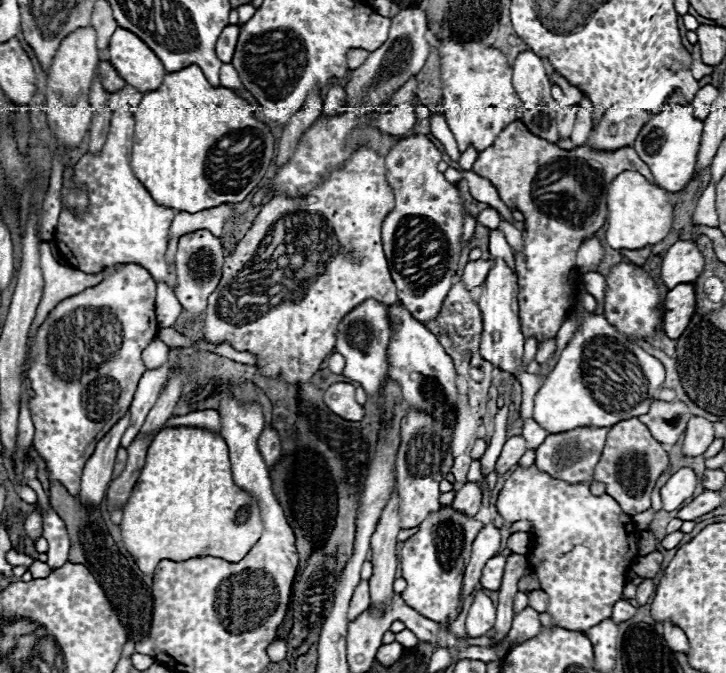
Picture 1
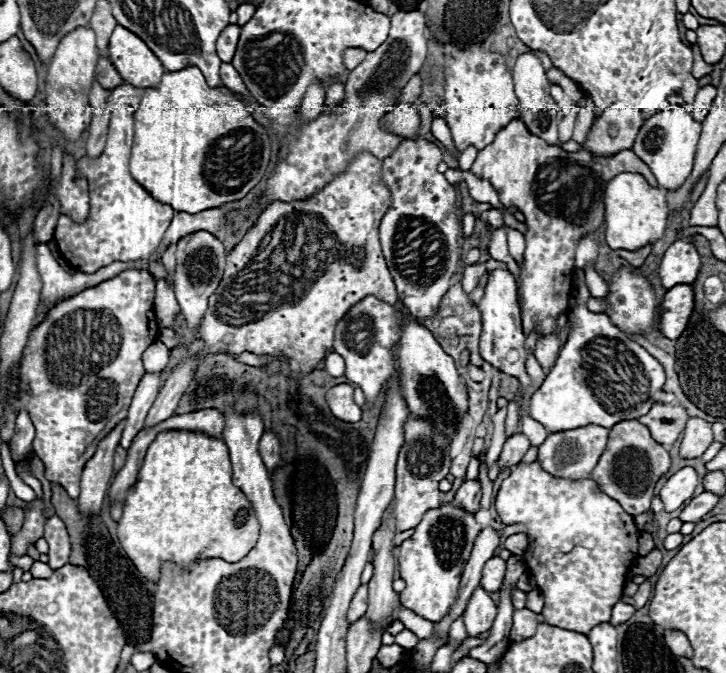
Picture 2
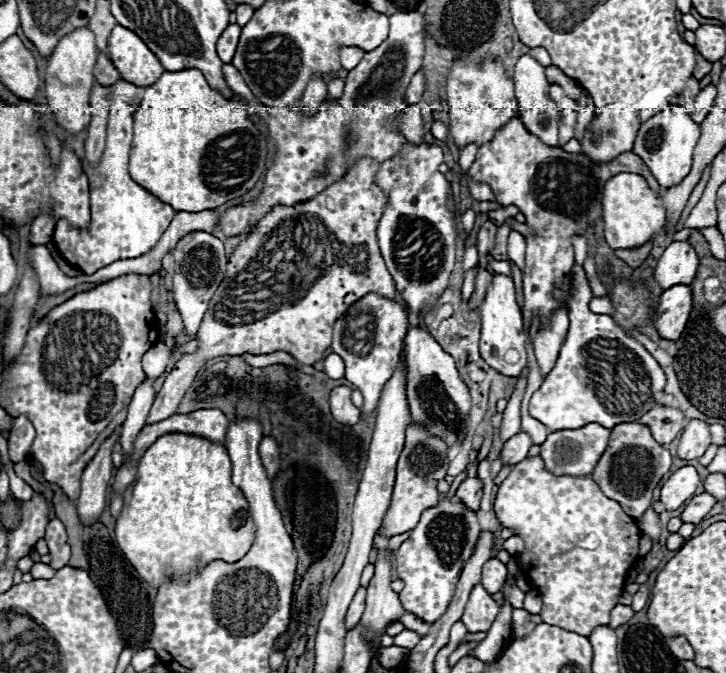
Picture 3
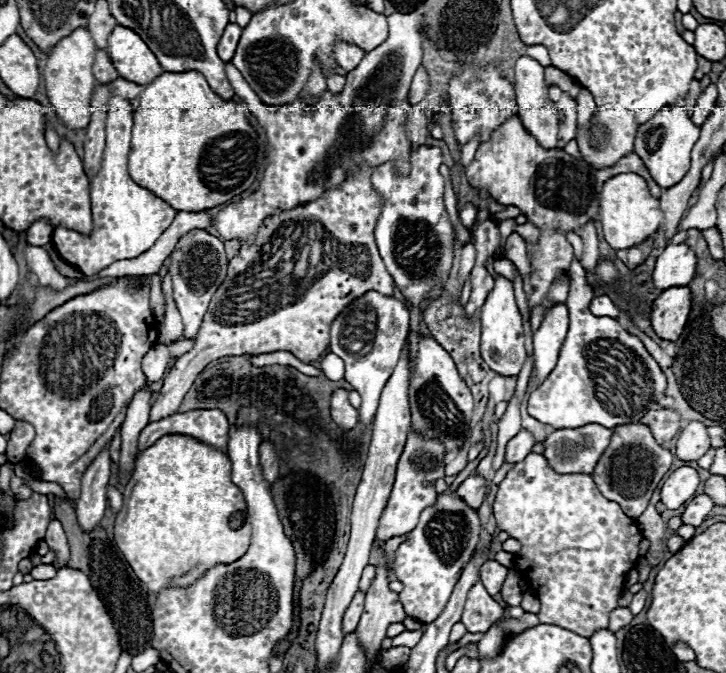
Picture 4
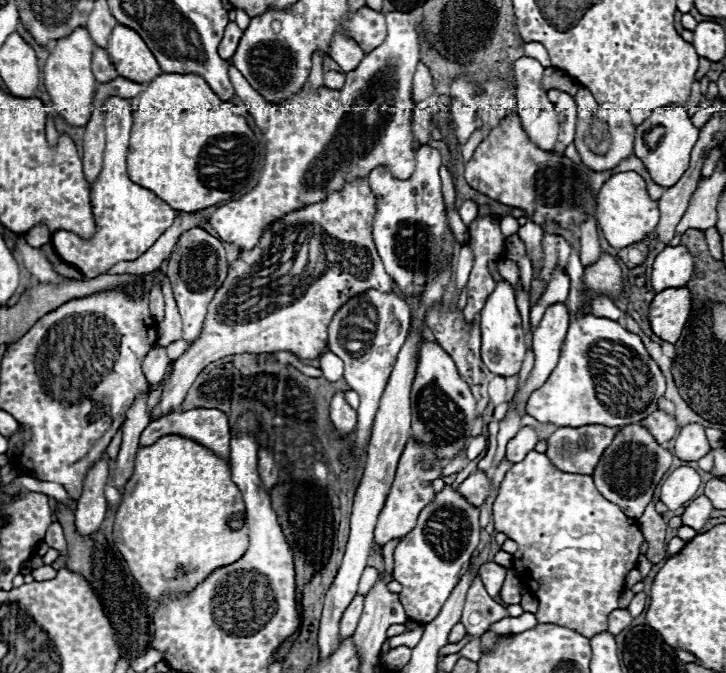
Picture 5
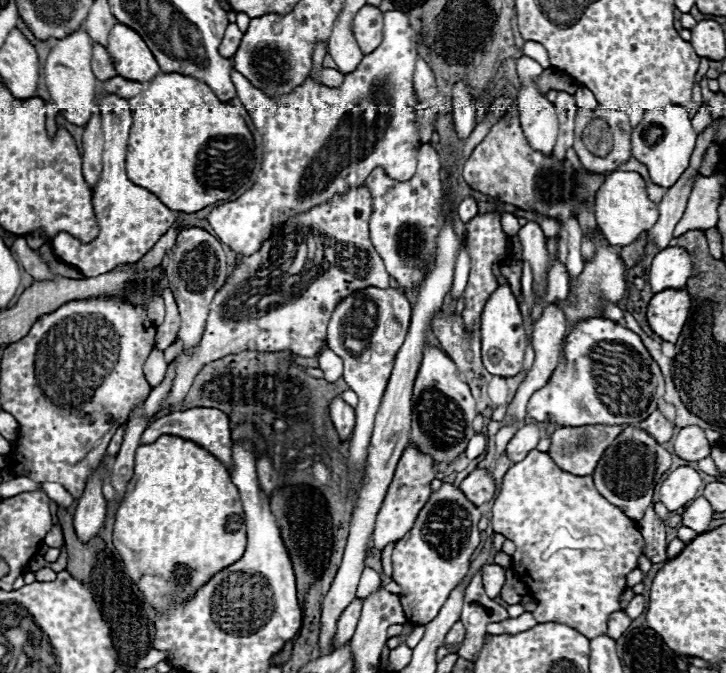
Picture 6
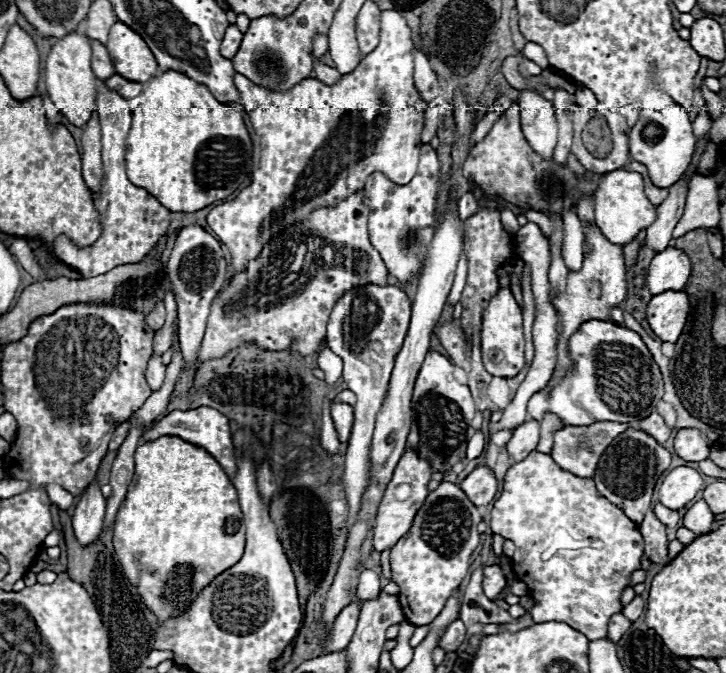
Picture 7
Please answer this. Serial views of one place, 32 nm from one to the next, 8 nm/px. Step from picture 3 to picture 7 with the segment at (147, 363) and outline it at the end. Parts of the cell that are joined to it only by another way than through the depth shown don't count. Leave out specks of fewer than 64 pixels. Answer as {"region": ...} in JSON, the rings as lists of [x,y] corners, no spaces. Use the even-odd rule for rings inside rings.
{"region":[[[152,354],[152,358],[148,360],[148,366],[146,366],[146,380],[150,384],[152,390],[158,390],[164,382],[164,362],[162,362],[162,356],[160,354]]]}

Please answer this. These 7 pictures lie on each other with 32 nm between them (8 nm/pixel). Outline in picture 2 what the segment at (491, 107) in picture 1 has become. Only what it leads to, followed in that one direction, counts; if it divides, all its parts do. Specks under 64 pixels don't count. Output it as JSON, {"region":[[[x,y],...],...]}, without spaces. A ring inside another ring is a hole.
{"region":[[[448,42],[444,44],[444,52],[444,110],[456,148],[466,150],[470,144],[478,150],[486,148],[488,144],[492,144],[500,128],[520,118],[520,102],[514,94],[512,72],[506,68],[502,54],[484,50],[482,44],[460,48]]]}

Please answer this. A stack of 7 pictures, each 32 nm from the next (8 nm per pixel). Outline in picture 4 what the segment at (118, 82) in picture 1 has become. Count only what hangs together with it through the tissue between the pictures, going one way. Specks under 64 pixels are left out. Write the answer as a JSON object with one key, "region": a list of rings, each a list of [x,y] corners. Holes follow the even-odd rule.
{"region":[[[104,50],[96,52],[96,62],[94,62],[94,76],[98,80],[98,84],[110,84],[112,80],[120,78],[120,74],[116,72],[114,64],[110,62],[108,54]]]}

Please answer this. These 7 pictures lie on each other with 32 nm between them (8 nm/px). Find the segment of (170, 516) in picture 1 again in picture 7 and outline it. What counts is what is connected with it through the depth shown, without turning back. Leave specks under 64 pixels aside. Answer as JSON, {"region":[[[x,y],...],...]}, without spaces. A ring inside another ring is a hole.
{"region":[[[178,436],[140,444],[134,460],[136,474],[113,527],[115,557],[156,618],[168,620],[214,580],[212,564],[220,574],[242,558],[244,534],[226,532],[228,518],[242,518],[238,492],[204,448]]]}

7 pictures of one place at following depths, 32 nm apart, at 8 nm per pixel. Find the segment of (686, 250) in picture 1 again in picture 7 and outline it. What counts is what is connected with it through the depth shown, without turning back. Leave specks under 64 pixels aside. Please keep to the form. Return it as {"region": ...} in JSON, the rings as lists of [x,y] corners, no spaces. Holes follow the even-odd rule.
{"region":[[[666,248],[658,252],[648,268],[648,288],[652,294],[662,294],[666,290],[684,290],[690,278],[690,258],[678,248]]]}

